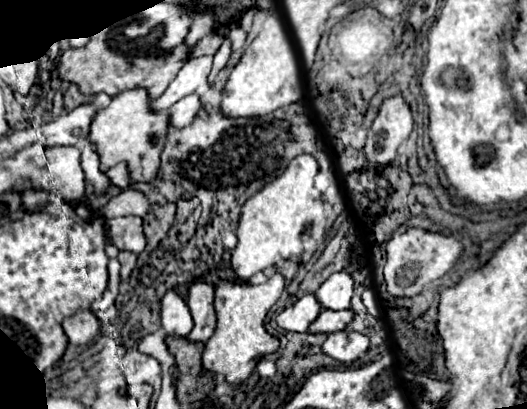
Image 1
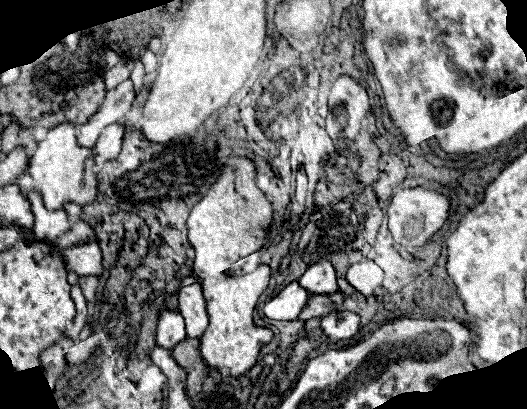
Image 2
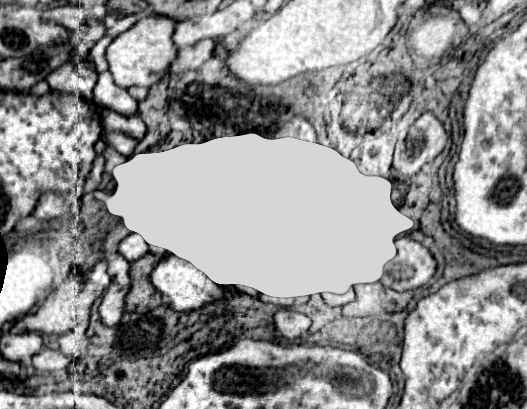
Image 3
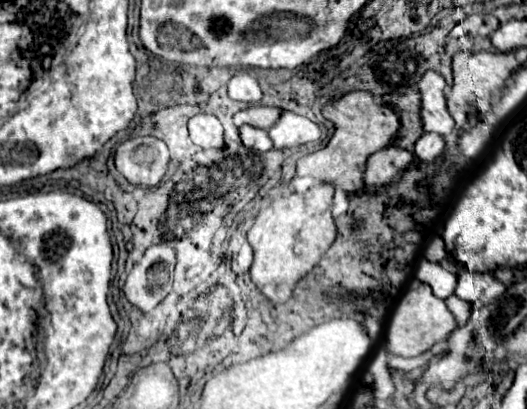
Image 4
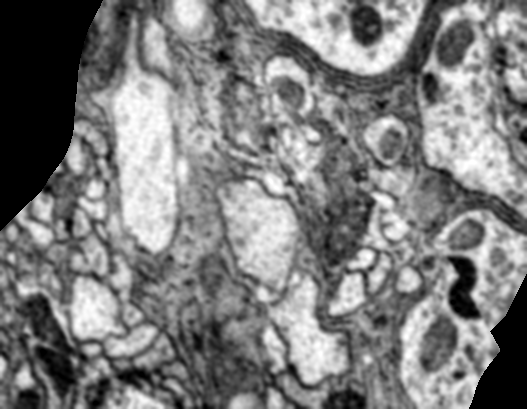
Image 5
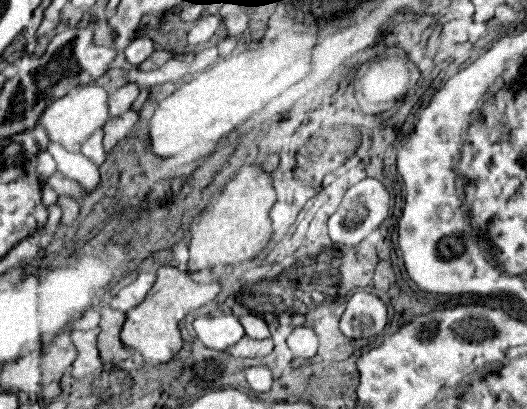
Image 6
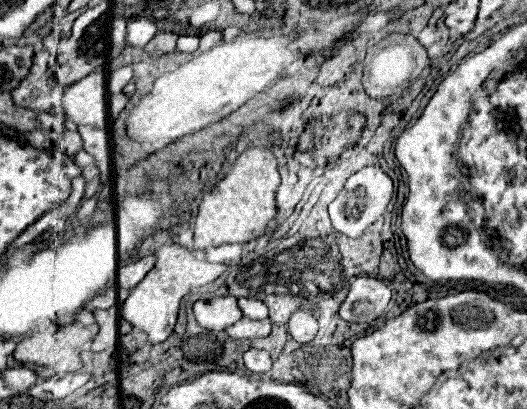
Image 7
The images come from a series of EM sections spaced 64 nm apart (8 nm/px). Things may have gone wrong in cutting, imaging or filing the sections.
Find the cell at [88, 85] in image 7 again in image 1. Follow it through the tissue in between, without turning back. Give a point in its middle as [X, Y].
[127, 130]

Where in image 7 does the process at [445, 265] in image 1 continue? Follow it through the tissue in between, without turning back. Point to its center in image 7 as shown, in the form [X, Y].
[368, 299]

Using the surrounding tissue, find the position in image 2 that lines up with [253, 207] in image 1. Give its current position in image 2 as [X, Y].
[200, 214]

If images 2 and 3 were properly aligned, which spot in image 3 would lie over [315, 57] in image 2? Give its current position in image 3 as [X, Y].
[424, 75]

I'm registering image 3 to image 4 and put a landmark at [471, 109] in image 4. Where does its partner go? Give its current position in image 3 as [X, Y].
[84, 285]

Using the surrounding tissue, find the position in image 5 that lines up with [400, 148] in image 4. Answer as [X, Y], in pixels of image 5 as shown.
[280, 371]

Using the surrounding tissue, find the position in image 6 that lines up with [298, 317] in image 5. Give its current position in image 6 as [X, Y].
[174, 296]

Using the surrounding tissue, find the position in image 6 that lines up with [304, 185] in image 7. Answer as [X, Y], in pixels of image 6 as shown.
[299, 204]

